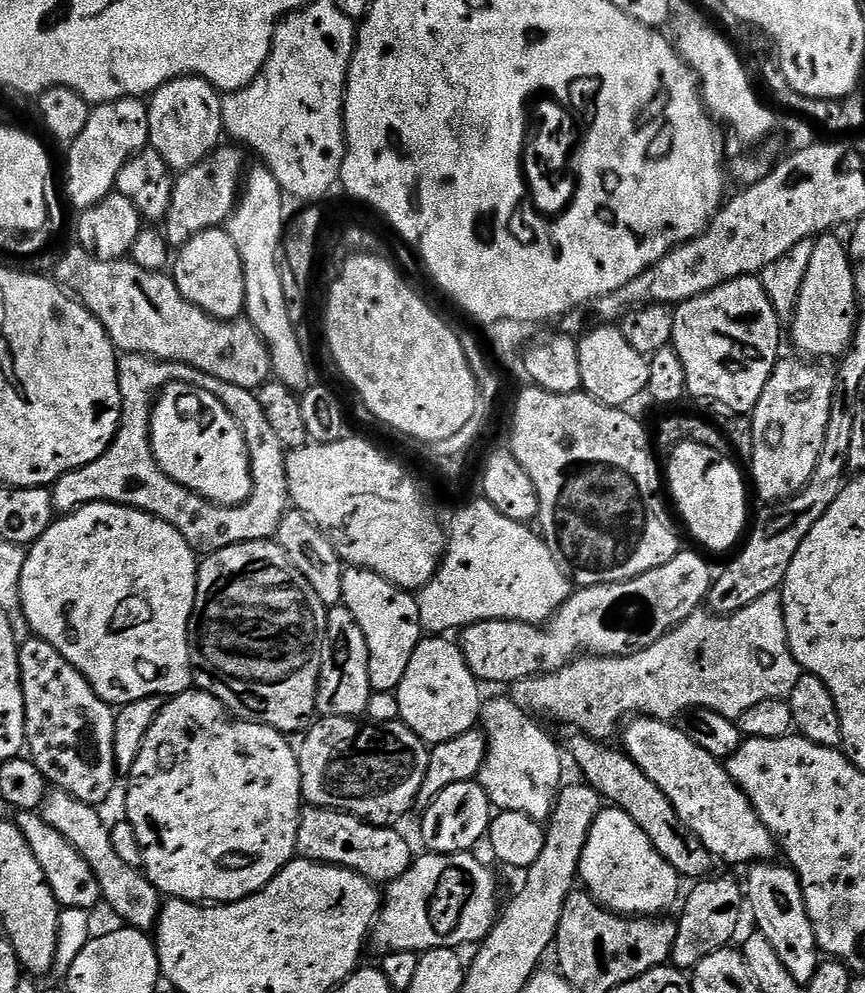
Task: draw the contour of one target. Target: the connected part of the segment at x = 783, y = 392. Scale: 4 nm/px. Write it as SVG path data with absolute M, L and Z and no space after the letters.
M777 359L774 370L770 374L770 378L766 382L766 390L762 390L762 398L758 398L755 408L750 413L752 419L752 476L750 472L750 480L756 483L756 492L764 499L764 502L779 502L789 500L792 496L797 496L799 492L810 482L810 478L814 474L814 466L818 466L818 454L822 454L822 446L826 442L826 426L830 422L830 406L834 398L834 390L836 389L836 378L831 371L827 372L823 368L823 363L809 362L807 359L800 360L784 360Z

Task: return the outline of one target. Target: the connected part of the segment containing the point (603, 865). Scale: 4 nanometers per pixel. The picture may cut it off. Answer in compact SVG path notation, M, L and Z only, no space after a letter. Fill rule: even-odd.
M601 807L598 818L594 818L582 850L578 876L583 887L602 907L621 916L656 918L667 913L664 911L676 899L681 899L681 876L658 850L654 850L654 842L646 838L642 826L620 808Z

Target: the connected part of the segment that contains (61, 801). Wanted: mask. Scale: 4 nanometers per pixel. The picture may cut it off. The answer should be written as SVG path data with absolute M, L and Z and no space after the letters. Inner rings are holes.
M59 790L49 791L42 805L44 821L52 825L54 830L58 830L58 834L62 834L62 838L66 838L66 842L70 842L74 850L78 850L78 854L87 862L90 870L94 870L103 903L108 903L113 914L127 927L151 933L160 918L162 897L140 868L126 866L126 862L118 858L109 825L104 825L103 818L96 812L99 811L93 805L84 804Z

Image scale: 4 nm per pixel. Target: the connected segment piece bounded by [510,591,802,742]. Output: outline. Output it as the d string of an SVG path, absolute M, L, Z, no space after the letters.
M775 591L762 594L758 602L750 602L750 606L732 616L714 616L707 610L697 610L678 627L671 628L665 636L658 638L654 646L629 656L581 655L557 672L511 685L510 696L519 708L529 713L541 712L552 720L569 724L577 733L604 742L609 739L607 736L615 732L617 735L626 720L624 712L632 712L628 714L633 717L650 716L654 720L672 722L689 708L705 708L739 721L740 715L758 706L758 702L787 698L801 674L802 669L788 645L782 598L779 591Z

